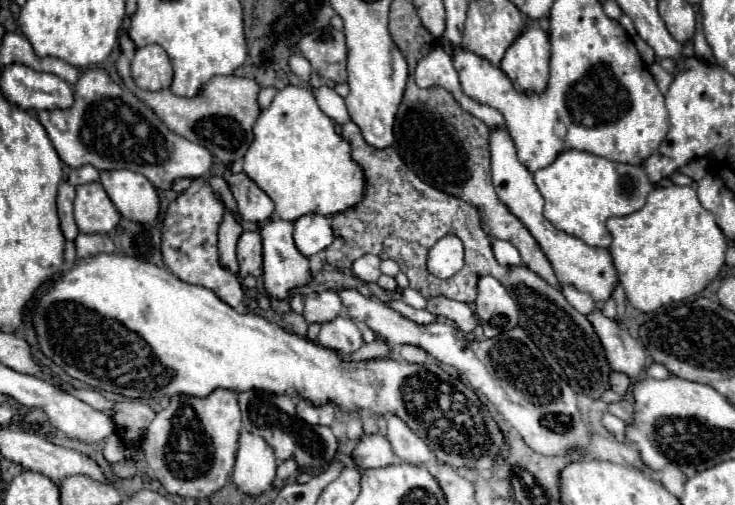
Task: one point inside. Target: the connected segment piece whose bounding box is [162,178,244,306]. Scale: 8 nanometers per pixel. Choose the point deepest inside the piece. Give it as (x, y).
(190, 229)

